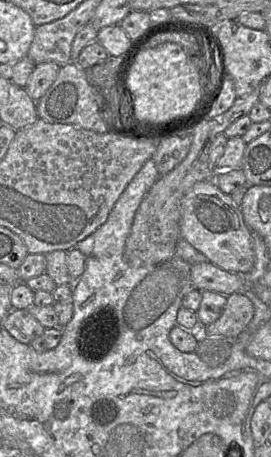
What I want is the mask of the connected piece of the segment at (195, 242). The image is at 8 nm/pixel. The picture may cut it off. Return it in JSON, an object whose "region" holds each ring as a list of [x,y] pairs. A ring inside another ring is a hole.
{"region":[[[200,181],[184,195],[180,203],[180,237],[185,239],[217,267],[247,274],[254,266],[252,231],[244,222],[240,206],[223,193],[215,181]]]}

